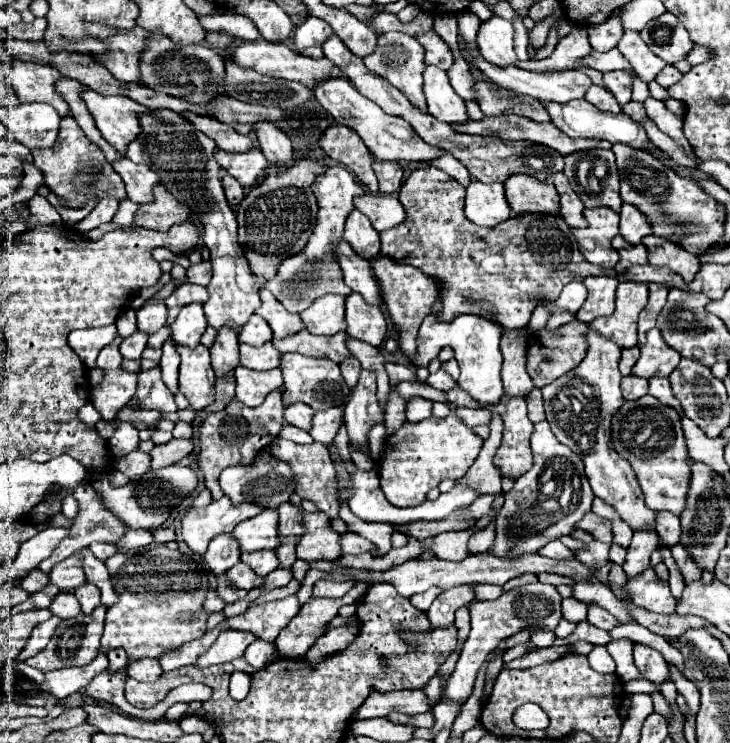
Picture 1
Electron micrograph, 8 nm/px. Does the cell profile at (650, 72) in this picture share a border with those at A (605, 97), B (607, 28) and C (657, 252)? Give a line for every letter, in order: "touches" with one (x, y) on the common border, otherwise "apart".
A: apart
B: touches (620, 38)
C: apart

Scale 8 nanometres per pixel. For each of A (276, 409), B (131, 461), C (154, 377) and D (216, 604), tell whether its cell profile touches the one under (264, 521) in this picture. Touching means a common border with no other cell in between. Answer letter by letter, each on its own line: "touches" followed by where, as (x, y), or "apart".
A: apart
B: apart
C: apart
D: apart

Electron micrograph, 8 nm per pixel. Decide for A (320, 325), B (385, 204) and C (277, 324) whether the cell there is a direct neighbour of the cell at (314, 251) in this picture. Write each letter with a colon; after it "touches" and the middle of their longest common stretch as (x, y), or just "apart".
A: touches (319, 297)
B: touches (355, 197)
C: touches (279, 301)

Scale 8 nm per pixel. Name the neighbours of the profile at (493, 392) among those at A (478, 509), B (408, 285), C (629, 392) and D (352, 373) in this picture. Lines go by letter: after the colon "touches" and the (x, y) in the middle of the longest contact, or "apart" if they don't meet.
A: apart
B: touches (419, 327)
C: apart
D: apart

